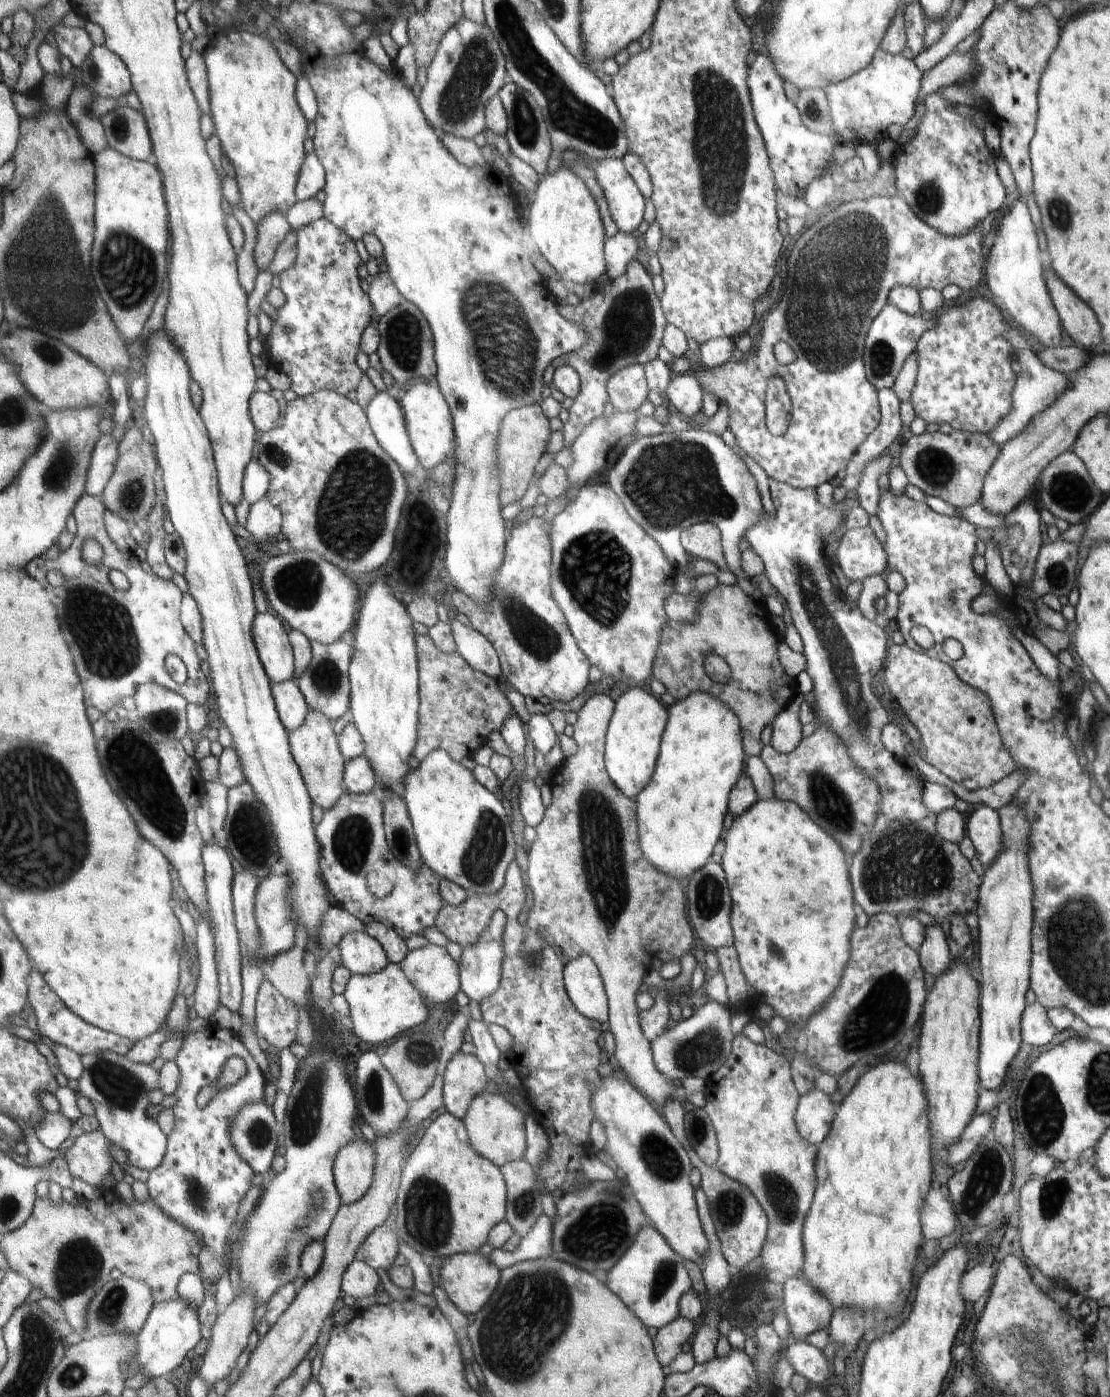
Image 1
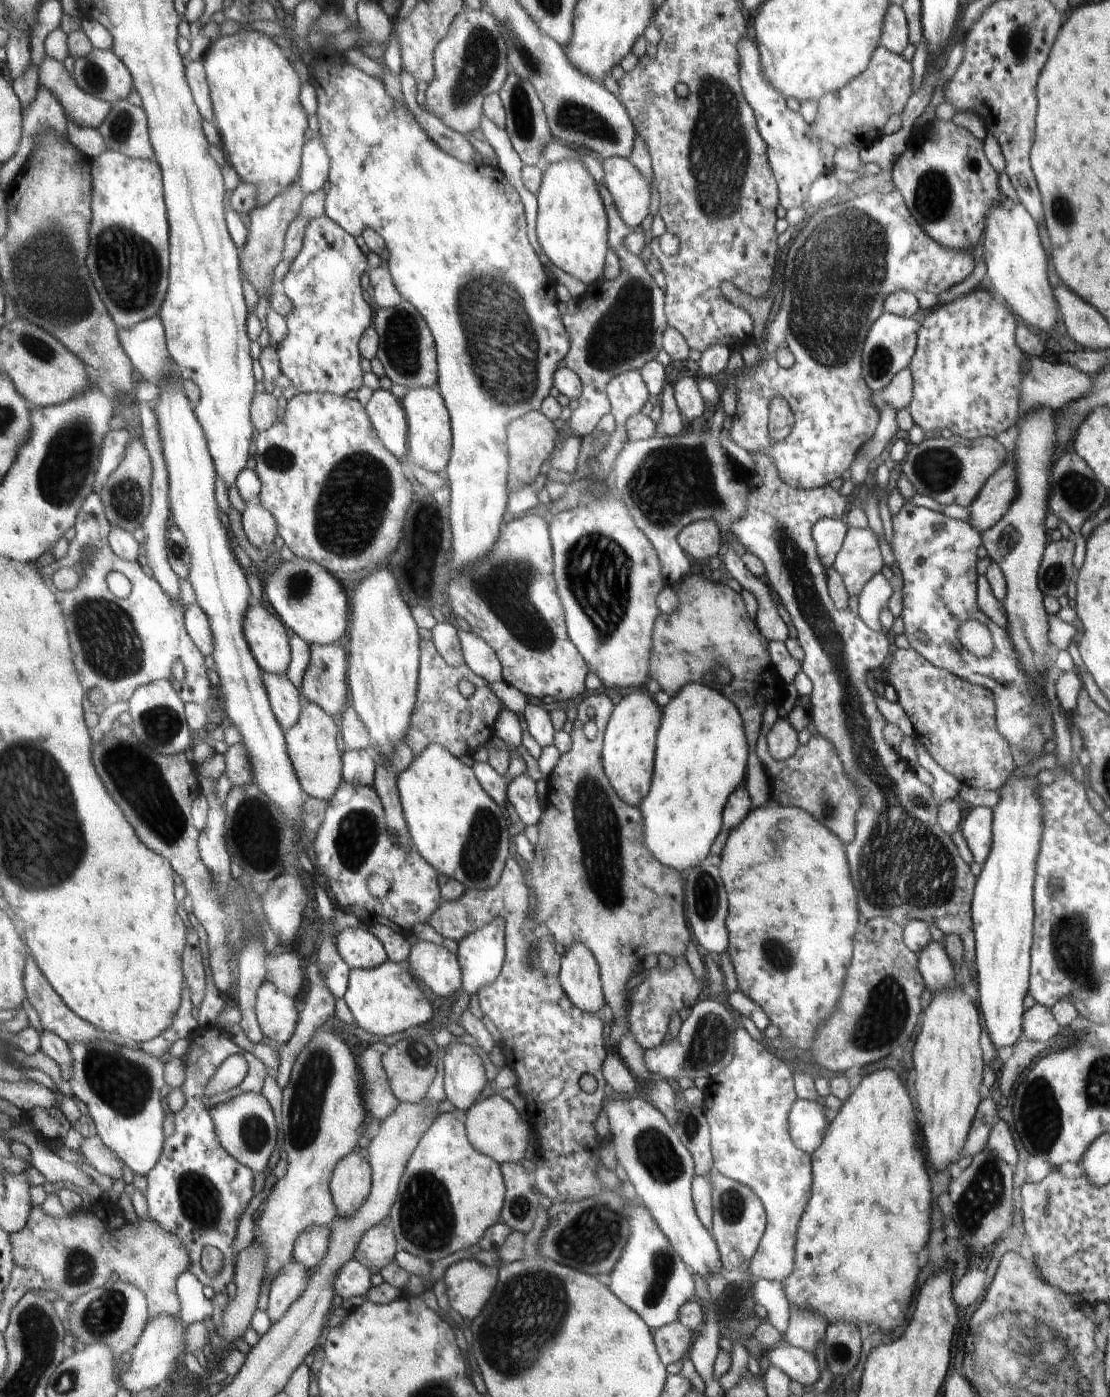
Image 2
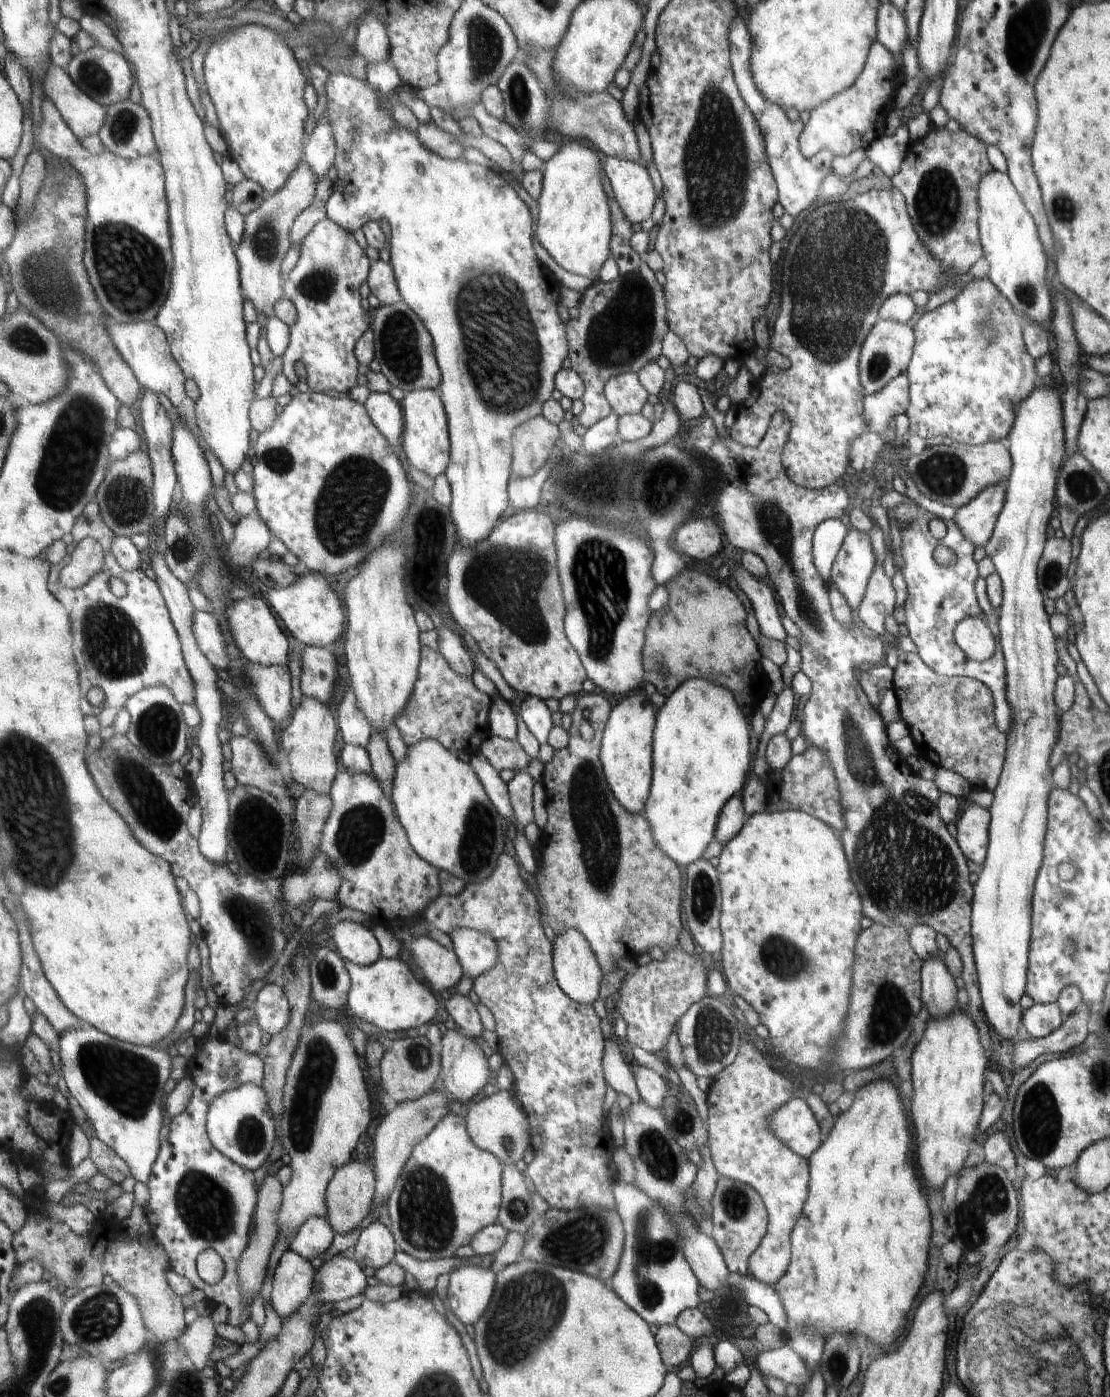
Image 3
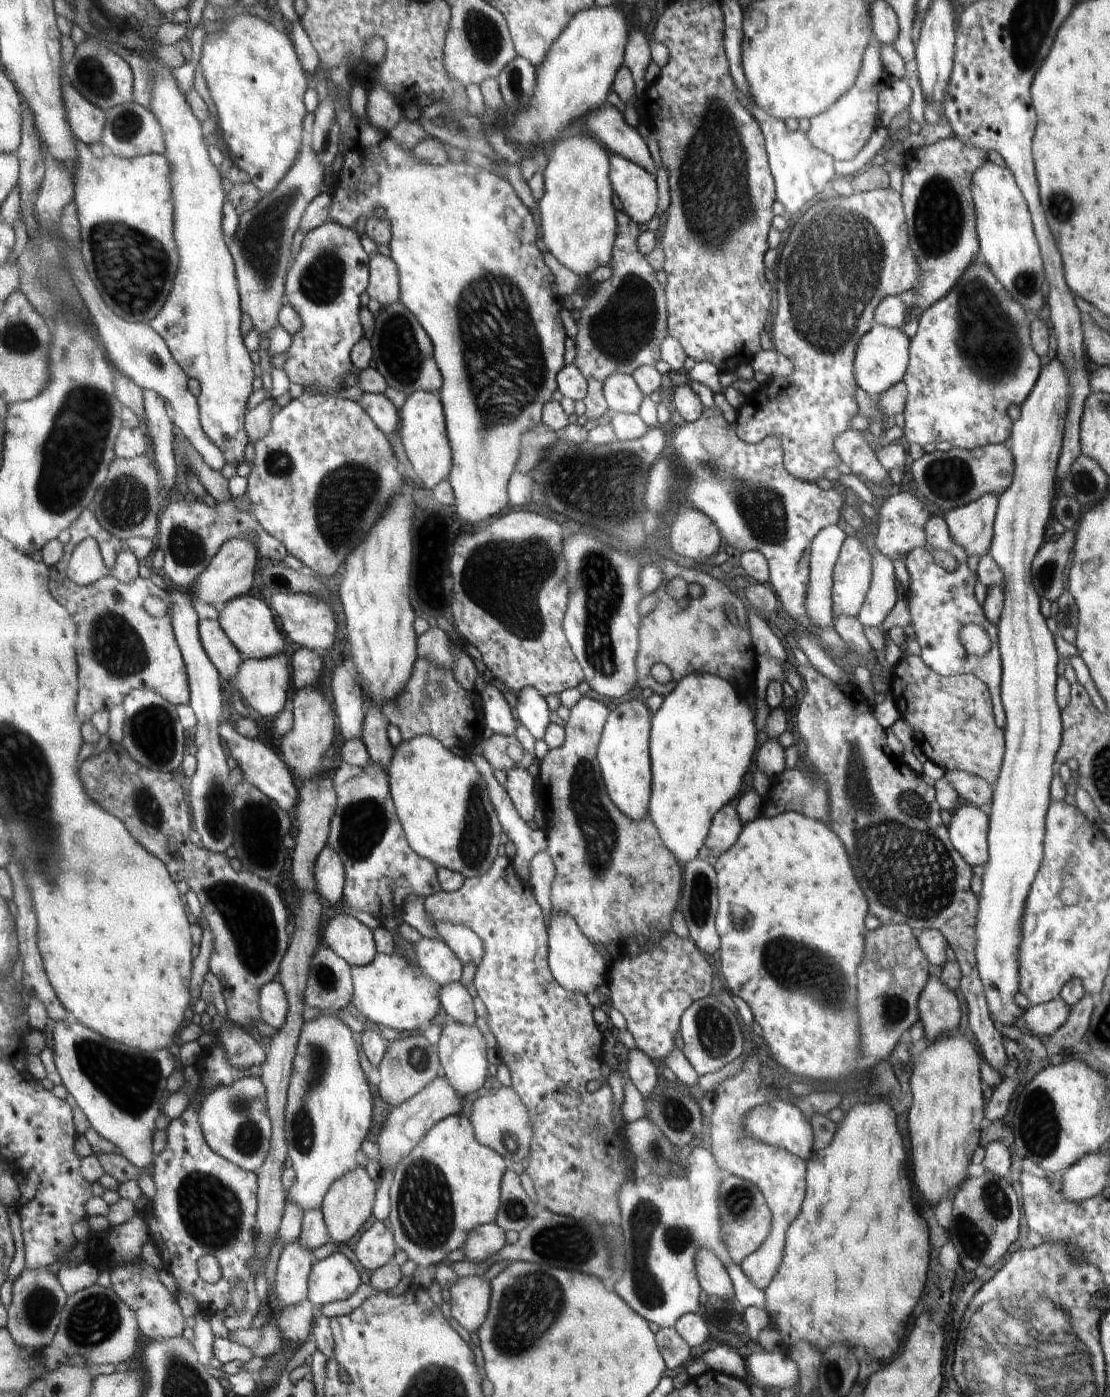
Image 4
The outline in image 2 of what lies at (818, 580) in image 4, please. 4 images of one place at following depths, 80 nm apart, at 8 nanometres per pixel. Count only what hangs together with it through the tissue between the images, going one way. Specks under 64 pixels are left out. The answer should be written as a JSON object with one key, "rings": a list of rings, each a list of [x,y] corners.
{"rings":[[[830,518],[818,520],[818,526],[814,526],[814,538],[818,538],[818,542],[815,542],[816,549],[825,570],[834,565],[834,560],[844,544],[847,528],[842,520]]]}

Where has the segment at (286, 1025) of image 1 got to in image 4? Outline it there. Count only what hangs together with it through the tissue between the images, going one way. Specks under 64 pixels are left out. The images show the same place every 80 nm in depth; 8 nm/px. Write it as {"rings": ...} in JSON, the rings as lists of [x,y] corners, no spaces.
{"rings":[[[271,981],[260,991],[261,1022],[281,1029],[288,1020],[289,1002],[280,982]]]}

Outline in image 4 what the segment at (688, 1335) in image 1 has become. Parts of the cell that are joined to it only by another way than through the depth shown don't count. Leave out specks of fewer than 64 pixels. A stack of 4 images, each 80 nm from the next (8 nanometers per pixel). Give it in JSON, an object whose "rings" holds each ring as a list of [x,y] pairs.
{"rings":[[[660,1327],[656,1333],[656,1344],[666,1366],[673,1371],[692,1360],[692,1350],[688,1342],[676,1332],[676,1327]]]}

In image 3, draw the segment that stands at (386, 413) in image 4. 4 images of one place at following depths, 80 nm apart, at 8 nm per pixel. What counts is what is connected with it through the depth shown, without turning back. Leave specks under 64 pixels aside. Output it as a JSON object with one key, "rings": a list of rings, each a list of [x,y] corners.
{"rings":[[[371,392],[363,406],[386,442],[400,449],[404,434],[404,416],[400,402],[394,400],[389,393]]]}

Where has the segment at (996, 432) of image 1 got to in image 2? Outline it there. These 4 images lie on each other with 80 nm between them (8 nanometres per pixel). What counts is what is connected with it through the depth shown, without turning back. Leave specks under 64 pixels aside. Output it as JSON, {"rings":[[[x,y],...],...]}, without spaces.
{"rings":[[[1029,356],[1030,362],[1026,364],[1026,377],[1021,385],[1021,409],[1020,416],[1024,416],[1028,410],[1034,410],[1038,406],[1046,406],[1050,410],[1061,410],[1068,402],[1078,398],[1084,398],[1090,394],[1094,386],[1094,378],[1078,368],[1070,366],[1068,362],[1062,364],[1052,363],[1046,357]]]}

